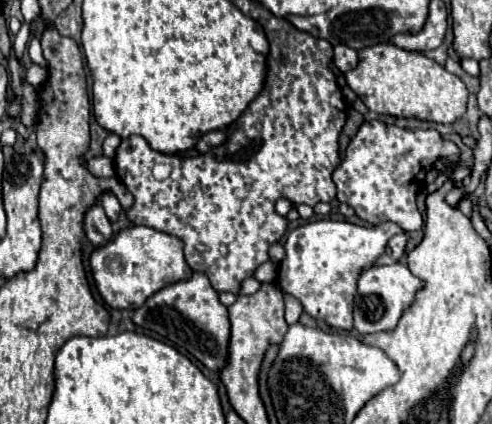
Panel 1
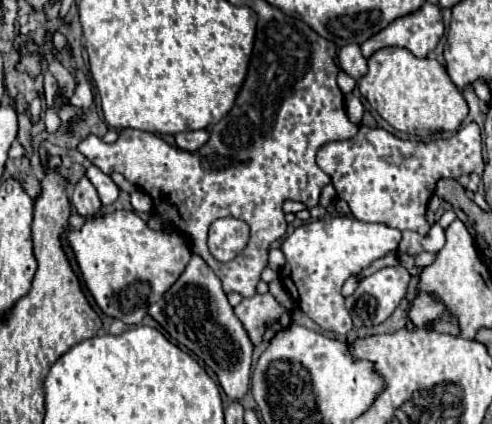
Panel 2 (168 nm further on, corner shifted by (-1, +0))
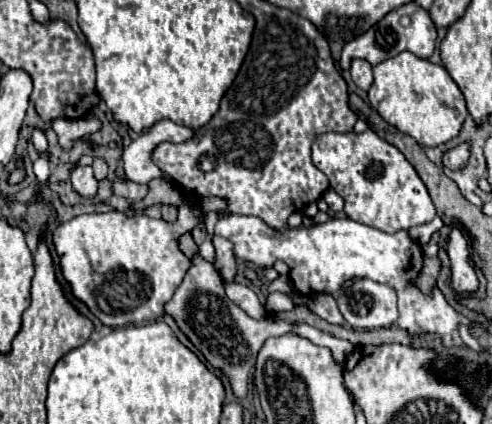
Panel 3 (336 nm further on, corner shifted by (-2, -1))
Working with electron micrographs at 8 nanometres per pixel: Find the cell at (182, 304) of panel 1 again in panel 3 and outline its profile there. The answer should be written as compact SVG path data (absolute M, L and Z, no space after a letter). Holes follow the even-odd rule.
M195 254L191 258L191 266L183 278L183 284L175 290L173 298L165 304L165 312L177 322L179 330L193 342L193 346L205 356L205 360L213 368L223 372L223 376L229 380L231 392L237 398L247 396L247 382L249 382L251 368L255 366L257 354L269 336L281 336L287 332L297 332L299 336L309 338L313 344L329 348L333 352L335 360L345 360L355 350L355 346L351 342L335 338L335 336L321 332L321 330L307 326L307 324L293 326L293 324L287 324L279 318L255 320L255 318L247 316L247 312L243 312L239 306L235 306L227 298L223 282L219 278L219 272L201 254Z

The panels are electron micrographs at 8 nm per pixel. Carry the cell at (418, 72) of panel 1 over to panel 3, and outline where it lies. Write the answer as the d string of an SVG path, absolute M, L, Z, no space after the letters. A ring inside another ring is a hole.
M401 52L373 66L373 76L375 80L367 92L371 106L399 132L413 136L419 146L437 146L459 134L467 108L459 86L443 66L417 58L413 52Z

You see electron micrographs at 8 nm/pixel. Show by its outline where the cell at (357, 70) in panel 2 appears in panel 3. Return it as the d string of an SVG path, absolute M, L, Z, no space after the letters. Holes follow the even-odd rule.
M353 60L349 72L351 72L353 82L361 90L369 90L369 86L373 84L373 74L371 74L371 64L369 62L365 62L365 60Z

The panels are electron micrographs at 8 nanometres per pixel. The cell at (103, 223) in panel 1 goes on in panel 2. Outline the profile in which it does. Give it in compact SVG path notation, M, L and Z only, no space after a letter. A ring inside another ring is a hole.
M82 177L76 187L74 187L74 195L72 195L72 203L78 209L78 213L82 217L94 217L100 211L100 199L98 199L98 191L96 187L88 181L88 177Z

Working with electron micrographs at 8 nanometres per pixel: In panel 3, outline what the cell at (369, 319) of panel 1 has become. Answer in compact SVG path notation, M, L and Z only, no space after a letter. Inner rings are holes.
M367 278L345 290L337 304L351 328L387 328L397 320L397 292Z

